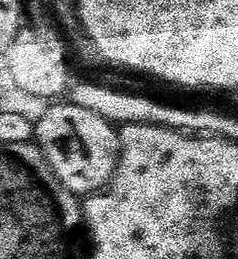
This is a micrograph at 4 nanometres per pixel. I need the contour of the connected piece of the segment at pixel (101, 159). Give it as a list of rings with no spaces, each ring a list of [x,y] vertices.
[[[55,102],[35,124],[34,143],[45,154],[53,174],[80,198],[98,194],[110,185],[119,165],[119,133],[101,114],[70,102]]]

